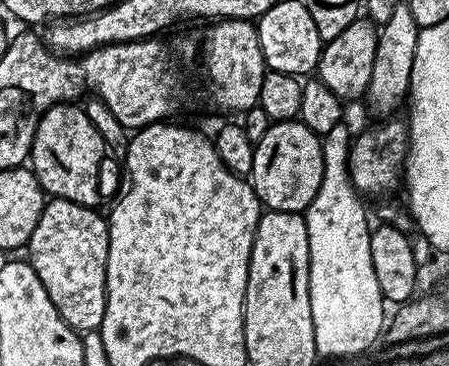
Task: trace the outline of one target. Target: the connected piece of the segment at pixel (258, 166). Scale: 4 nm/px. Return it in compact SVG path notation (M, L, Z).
M296 119L281 123L269 122L266 133L253 149L253 169L250 182L261 204L269 211L307 211L318 185L322 185L324 145L321 136Z

